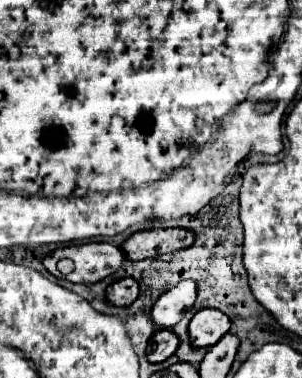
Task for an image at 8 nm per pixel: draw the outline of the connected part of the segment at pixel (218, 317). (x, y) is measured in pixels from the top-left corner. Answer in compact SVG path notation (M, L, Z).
M201 309L189 323L189 337L195 347L215 345L231 327L231 319L219 309Z

